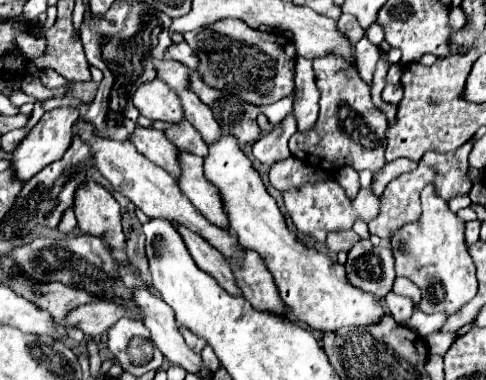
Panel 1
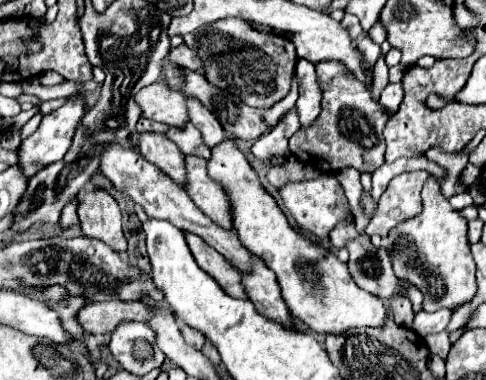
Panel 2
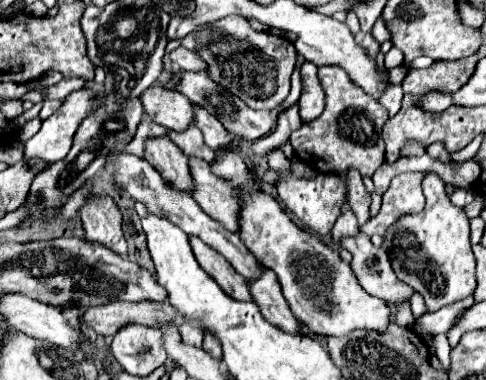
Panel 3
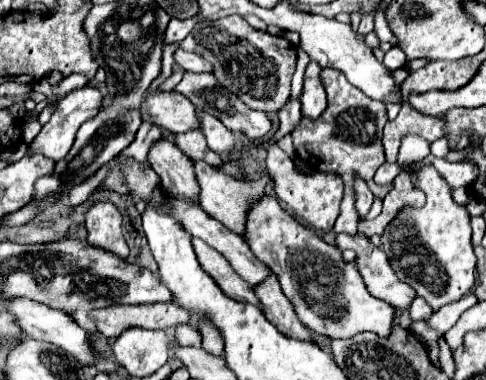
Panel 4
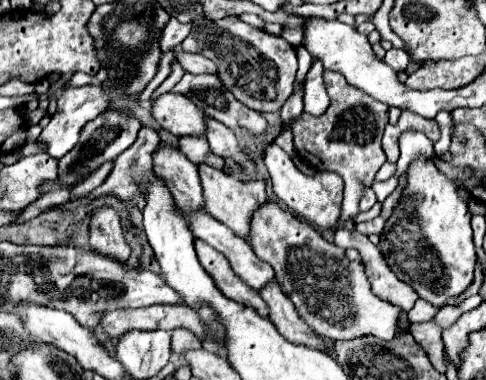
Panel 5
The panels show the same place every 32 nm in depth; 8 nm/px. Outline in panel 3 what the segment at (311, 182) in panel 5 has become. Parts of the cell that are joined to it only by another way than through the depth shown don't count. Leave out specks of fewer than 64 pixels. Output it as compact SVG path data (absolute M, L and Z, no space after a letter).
M272 150L268 152L268 166L270 170L280 174L280 180L276 184L278 190L278 198L282 200L282 204L290 210L302 224L306 224L306 228L318 236L326 236L336 218L340 216L340 208L344 202L344 182L336 176L336 174L318 174L316 178L294 178L291 175L291 161L286 158L286 154L282 150Z

